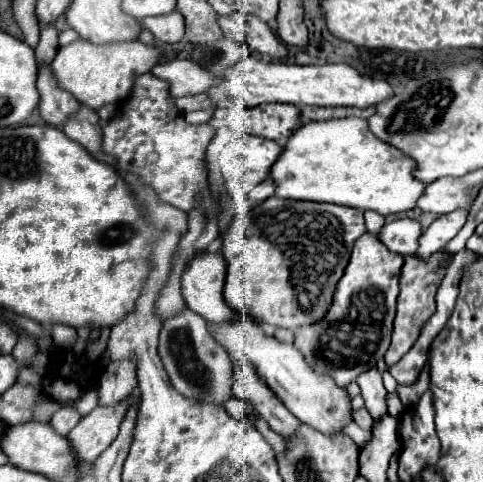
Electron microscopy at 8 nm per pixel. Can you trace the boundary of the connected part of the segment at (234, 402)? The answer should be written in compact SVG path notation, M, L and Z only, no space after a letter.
M229 398L229 400L225 402L225 408L227 408L235 418L243 418L245 412L251 412L253 416L257 416L257 412L253 410L253 406L249 406L249 402L239 400L239 398Z

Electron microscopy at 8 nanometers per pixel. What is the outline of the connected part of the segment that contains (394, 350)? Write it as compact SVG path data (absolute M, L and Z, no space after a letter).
M405 256L405 264L401 270L401 280L399 280L399 296L397 296L397 316L395 316L395 328L393 328L393 336L391 336L391 344L389 350L385 354L386 371L382 374L383 383L388 392L397 393L397 382L388 373L389 366L393 366L405 352L409 352L409 348L413 346L413 340L417 340L425 320L429 320L429 316L433 316L435 312L435 292L437 292L437 284L441 280L441 276L445 276L445 268L439 268L441 260L427 260L425 264L417 262L415 256Z

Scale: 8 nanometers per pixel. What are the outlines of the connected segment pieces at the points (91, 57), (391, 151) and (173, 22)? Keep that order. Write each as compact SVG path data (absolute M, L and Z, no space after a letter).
M77 40L69 46L59 48L55 60L51 62L51 72L57 80L57 86L73 94L81 104L91 110L99 110L105 104L117 104L129 98L133 82L137 76L147 74L161 50L157 46L145 46L139 40L135 42L117 42L109 46L95 46L85 40Z
M341 118L341 120L325 120L325 122L307 122L303 124L285 144L285 152L281 152L281 160L273 164L271 178L277 182L277 196L293 198L293 200L319 200L333 202L341 206L351 206L359 210L375 210L383 216L407 212L417 206L417 200L425 192L425 182L413 176L415 160L411 160L401 150L391 144L379 140L371 130L367 120L363 118Z
M173 10L169 14L163 16L147 16L141 20L141 24L151 30L151 34L159 40L159 42L179 42L185 34L185 18L181 16L181 12Z

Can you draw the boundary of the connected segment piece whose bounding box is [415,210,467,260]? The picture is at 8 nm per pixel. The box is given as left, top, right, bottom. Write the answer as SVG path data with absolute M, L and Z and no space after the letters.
M451 212L445 216L439 216L421 236L419 236L419 248L415 252L415 256L419 260L427 260L431 254L435 254L437 250L441 250L441 244L449 242L459 230L461 224L465 224L467 212Z

